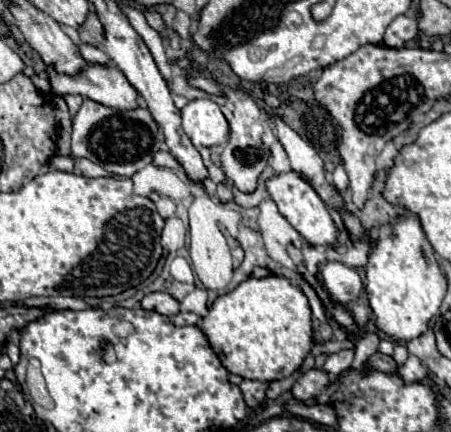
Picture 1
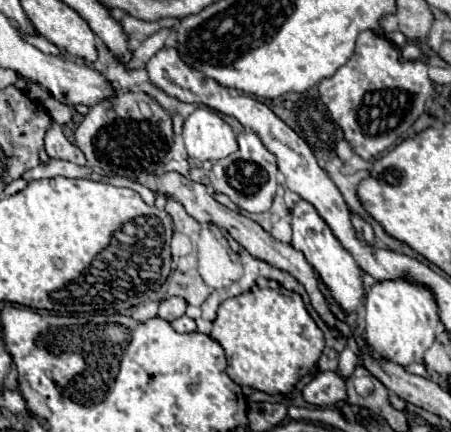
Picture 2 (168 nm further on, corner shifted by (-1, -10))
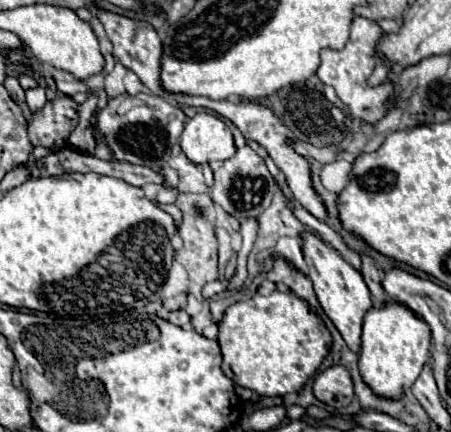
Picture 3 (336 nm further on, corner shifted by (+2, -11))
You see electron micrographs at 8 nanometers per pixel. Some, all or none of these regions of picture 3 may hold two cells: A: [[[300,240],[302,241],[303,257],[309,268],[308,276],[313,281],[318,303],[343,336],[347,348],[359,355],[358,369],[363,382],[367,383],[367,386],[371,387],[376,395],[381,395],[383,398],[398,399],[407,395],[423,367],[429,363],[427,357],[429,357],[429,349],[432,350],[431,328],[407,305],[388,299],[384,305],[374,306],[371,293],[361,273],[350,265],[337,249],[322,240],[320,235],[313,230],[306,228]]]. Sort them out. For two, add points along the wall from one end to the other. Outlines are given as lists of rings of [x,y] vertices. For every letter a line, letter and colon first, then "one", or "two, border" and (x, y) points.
A: two, border (373, 306), (364, 313), (362, 318), (359, 354)

